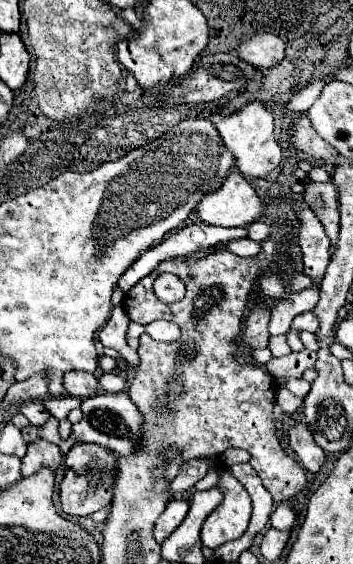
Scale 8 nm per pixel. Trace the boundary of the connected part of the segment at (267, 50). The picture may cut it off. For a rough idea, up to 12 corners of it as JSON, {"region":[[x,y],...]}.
{"region":[[273,34],[239,42],[237,56],[255,68],[285,58],[285,42]]}

